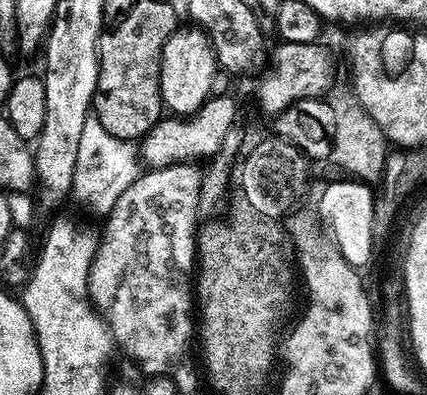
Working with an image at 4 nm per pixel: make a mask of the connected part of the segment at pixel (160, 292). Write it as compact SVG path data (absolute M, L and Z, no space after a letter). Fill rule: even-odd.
M191 161L186 163L175 163L172 167L160 167L148 170L140 174L139 178L117 197L117 205L105 216L107 223L103 227L103 235L98 236L99 248L95 250L95 256L91 262L91 272L89 273L89 285L87 293L91 296L92 304L105 316L108 331L114 346L119 347L132 359L139 363L143 373L152 375L163 375L163 367L171 367L171 363L176 363L183 356L183 347L187 347L187 331L191 331L191 323L187 323L187 267L195 267L196 263L191 259L191 215L195 215L195 190L199 188L199 178L195 171L191 171Z

